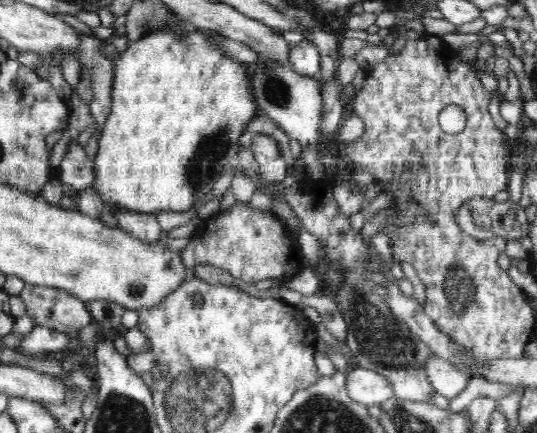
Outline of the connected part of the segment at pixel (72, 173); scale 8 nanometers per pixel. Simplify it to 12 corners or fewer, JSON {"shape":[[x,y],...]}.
{"shape":[[77,139],[58,167],[60,181],[80,192],[95,184],[94,163]]}

